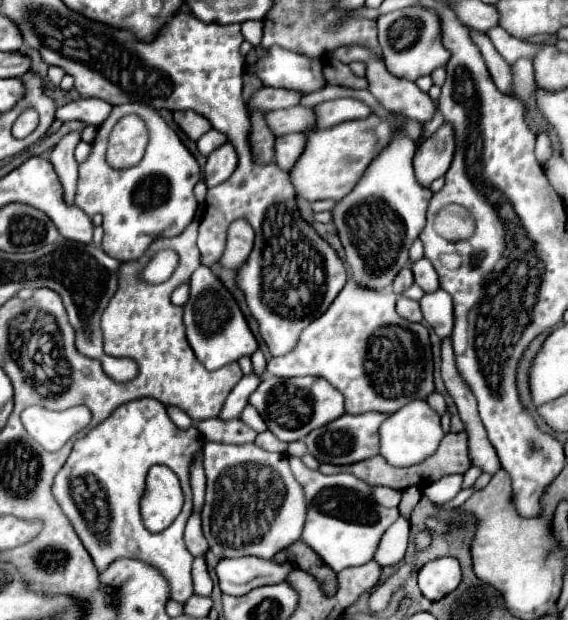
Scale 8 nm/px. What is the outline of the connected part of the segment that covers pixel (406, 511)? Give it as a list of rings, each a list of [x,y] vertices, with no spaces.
[[[408,487],[406,491],[402,491],[402,501],[400,501],[398,509],[400,509],[400,515],[404,519],[410,521],[410,513],[412,513],[414,505],[420,501],[420,497],[422,497],[422,493],[420,493],[418,487]]]

